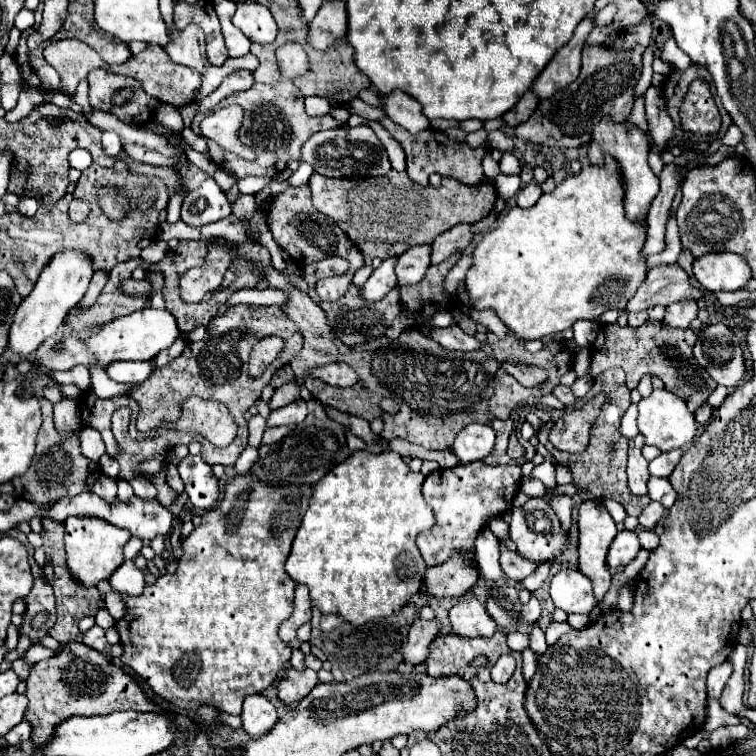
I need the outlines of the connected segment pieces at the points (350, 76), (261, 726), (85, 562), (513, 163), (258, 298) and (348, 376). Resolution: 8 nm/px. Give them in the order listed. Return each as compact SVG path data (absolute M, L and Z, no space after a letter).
M341 39L337 41L333 47L329 47L327 51L317 51L313 49L311 45L307 47L307 55L309 55L309 61L311 61L311 71L305 75L305 77L297 77L293 79L295 87L307 97L307 95L317 95L317 97L325 97L329 99L333 105L347 105L351 103L357 93L361 89L369 89L371 87L371 81L361 75L361 71L357 69L357 65L353 65L353 47L349 45L347 39Z
M259 693L259 695L245 697L241 719L243 719L243 729L257 739L269 733L269 729L277 723L277 711L273 703Z
M67 517L63 523L67 565L71 573L77 575L77 581L81 581L85 587L93 587L101 579L109 579L109 575L123 563L123 545L131 539L129 531L99 517Z
M503 153L499 167L501 167L501 173L507 173L507 175L519 175L521 173L521 161L513 153Z
M243 289L233 293L233 297L229 297L229 301L225 305L221 305L219 313L223 313L225 309L229 309L235 303L251 303L251 305L287 305L289 303L289 293L285 293L283 289Z
M329 363L329 365L321 365L315 369L309 369L311 375L317 375L321 381L333 385L333 387L349 387L353 383L357 383L357 373L353 373L353 369L345 363Z

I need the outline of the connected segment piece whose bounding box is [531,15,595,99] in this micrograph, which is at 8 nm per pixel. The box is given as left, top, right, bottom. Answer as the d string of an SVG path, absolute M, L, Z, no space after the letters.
M587 15L577 25L571 41L561 51L555 53L555 57L543 69L541 77L537 77L537 81L533 83L531 89L537 89L537 95L541 99L551 97L559 89L565 89L569 83L573 83L579 77L579 69L581 69L581 45L589 37L593 25L595 25L595 15Z

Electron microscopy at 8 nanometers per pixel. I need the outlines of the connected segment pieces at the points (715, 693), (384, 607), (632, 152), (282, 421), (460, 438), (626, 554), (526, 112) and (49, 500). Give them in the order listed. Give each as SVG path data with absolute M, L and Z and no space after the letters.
M725 661L723 665L717 665L709 671L709 677L707 677L707 691L709 691L709 697L713 699L719 699L721 697L721 691L727 683L727 679L731 677L731 665L729 661Z
M355 451L321 485L315 485L311 505L285 561L285 571L295 583L309 587L311 601L321 613L341 615L347 623L359 627L401 611L413 595L421 593L427 565L417 549L415 537L433 527L433 509L421 497L423 481L425 477L413 473L399 453L385 451L373 455L369 451Z
M605 115L597 123L597 129L593 129L587 155L589 155L589 161L593 165L597 165L597 163L601 163L603 153L611 153L621 165L623 179L625 179L625 211L627 211L629 219L633 219L633 221L645 219L649 205L651 205L651 201L659 189L659 179L653 175L653 171L649 169L649 163L647 163L647 153L649 153L647 135L639 127L629 125L627 121L615 123L609 115Z
M303 399L293 401L291 405L285 405L281 409L271 411L267 419L267 427L279 427L279 425L297 425L307 417L307 403Z
M471 423L457 433L453 453L461 459L461 463L471 463L487 457L493 445L495 445L495 431L489 425Z
M621 531L613 539L613 543L611 543L611 549L609 549L609 555L607 555L607 565L611 569L625 567L625 565L629 565L637 557L639 549L641 549L641 545L639 545L637 533L633 533L633 531Z
M527 91L519 101L517 101L517 105L509 111L509 113L505 113L505 121L507 121L507 125L511 125L511 127L517 127L519 123L523 123L523 121L527 121L529 117L531 117L531 113L533 113L533 109L537 107L537 103L539 103L539 97L533 93L533 91Z
M41 399L41 411L43 411L43 425L37 435L37 451L33 457L33 465L29 467L29 473L25 477L13 479L15 491L19 491L21 497L29 499L37 505L53 505L61 497L71 497L83 491L91 489L89 483L89 459L83 457L79 447L79 431L71 433L69 437L63 437L57 433L53 425L53 403L47 399Z

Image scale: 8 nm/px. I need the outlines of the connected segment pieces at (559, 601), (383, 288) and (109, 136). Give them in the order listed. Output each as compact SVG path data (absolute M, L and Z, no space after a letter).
M561 569L549 585L549 595L557 609L565 613L589 615L597 605L589 579L577 569Z
M385 259L381 267L373 269L371 277L367 279L365 285L361 285L361 297L365 301L379 301L385 297L393 287L397 287L397 277L393 273L393 259Z
M103 131L101 145L103 145L103 149L105 149L105 153L107 153L107 155L111 155L111 157L119 157L119 155L121 155L123 145L121 145L121 139L119 139L119 135L117 135L117 133Z

